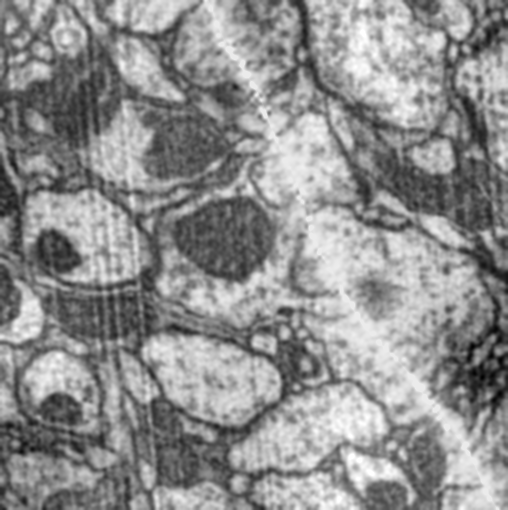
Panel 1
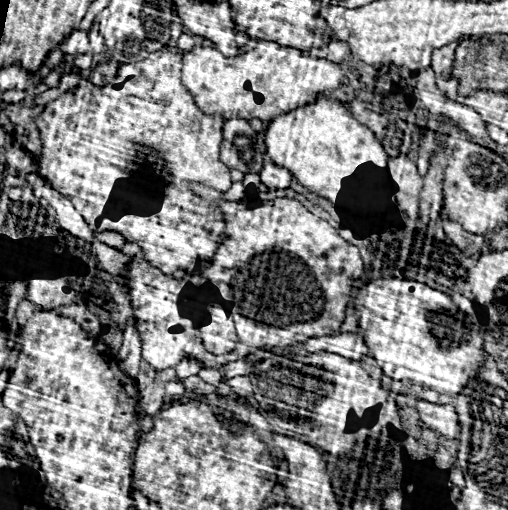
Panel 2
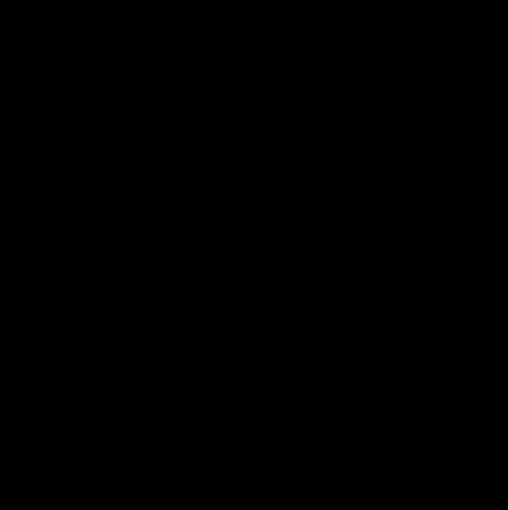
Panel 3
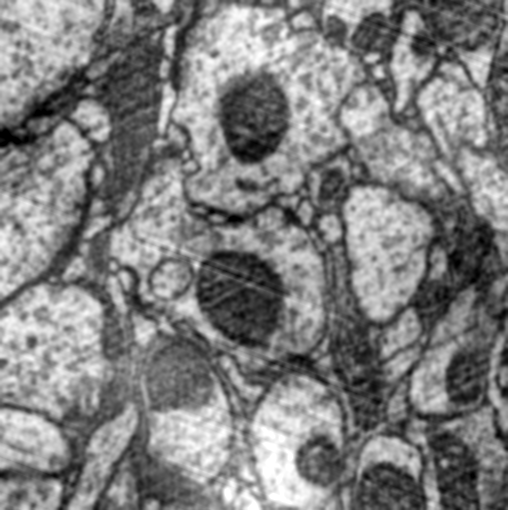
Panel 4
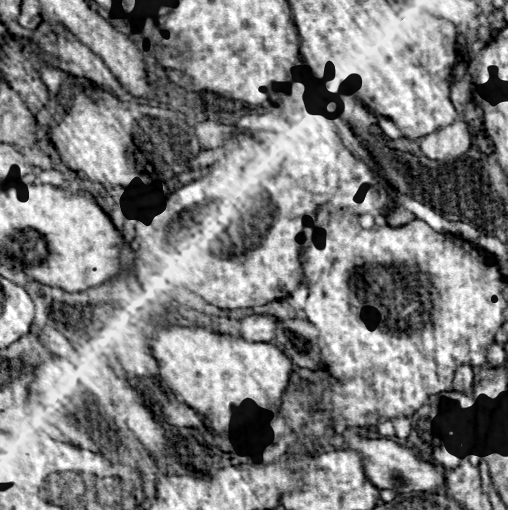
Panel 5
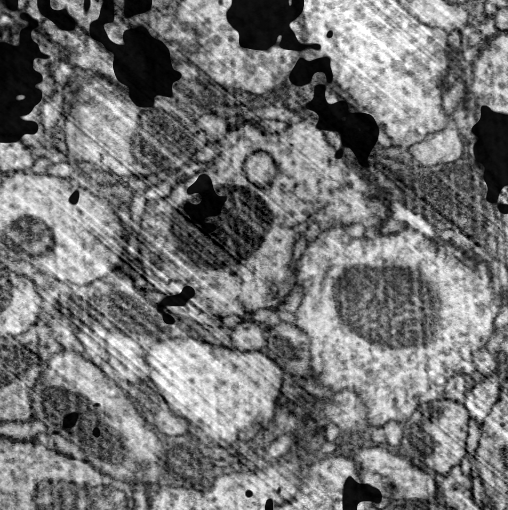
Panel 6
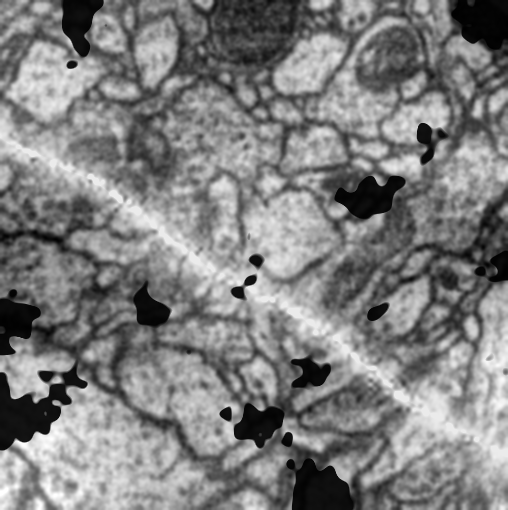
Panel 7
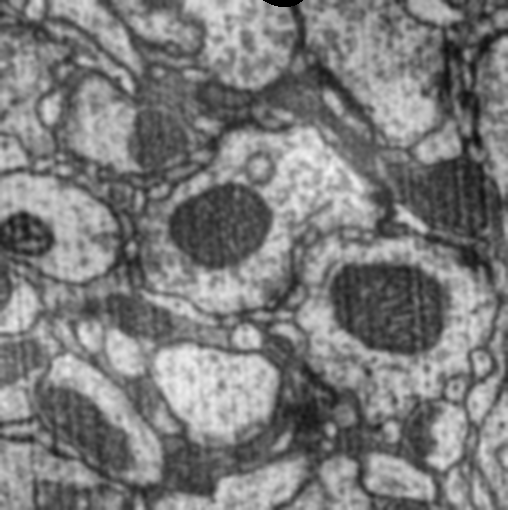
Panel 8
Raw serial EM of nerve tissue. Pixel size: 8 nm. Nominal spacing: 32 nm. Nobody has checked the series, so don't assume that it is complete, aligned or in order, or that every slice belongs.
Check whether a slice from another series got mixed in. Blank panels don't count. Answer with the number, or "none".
7

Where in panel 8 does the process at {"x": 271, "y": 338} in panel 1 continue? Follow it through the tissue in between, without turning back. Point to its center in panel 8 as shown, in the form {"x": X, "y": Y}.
{"x": 247, "y": 337}

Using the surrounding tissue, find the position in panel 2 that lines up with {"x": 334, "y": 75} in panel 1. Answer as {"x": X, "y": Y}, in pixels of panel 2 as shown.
{"x": 121, "y": 394}

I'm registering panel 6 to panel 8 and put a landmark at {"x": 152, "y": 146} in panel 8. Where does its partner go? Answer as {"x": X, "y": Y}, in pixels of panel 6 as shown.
{"x": 152, "y": 146}

